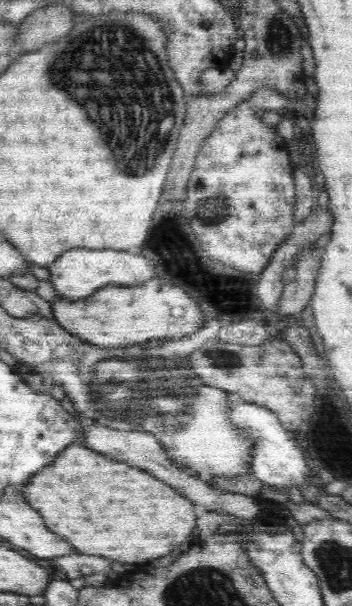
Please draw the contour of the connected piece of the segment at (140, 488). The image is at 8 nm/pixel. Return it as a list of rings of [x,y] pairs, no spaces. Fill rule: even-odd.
[[[69,445],[27,485],[27,501],[37,509],[51,533],[67,539],[75,551],[103,555],[121,563],[143,563],[167,557],[195,529],[195,504],[157,477],[111,461],[105,455]]]

